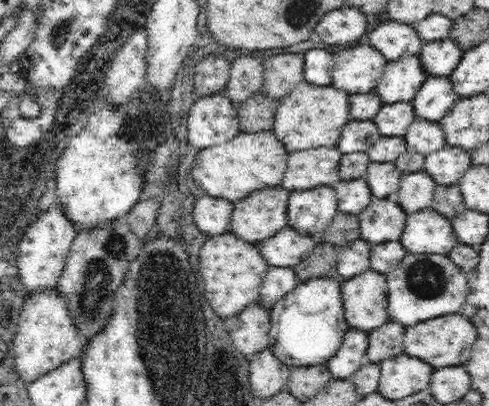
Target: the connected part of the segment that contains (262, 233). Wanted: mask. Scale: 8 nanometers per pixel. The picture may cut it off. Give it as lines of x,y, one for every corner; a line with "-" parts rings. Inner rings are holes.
282,187
255,192
234,204
230,231
245,242
256,244
287,226
289,191

